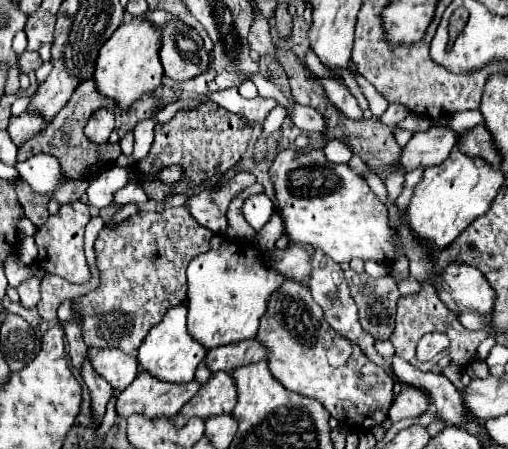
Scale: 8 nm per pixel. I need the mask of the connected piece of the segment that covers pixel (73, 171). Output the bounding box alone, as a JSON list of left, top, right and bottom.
[18,81,122,179]

